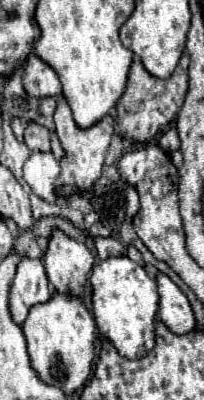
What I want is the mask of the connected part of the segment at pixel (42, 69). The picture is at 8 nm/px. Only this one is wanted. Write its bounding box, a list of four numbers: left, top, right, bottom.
[24,53,62,97]

